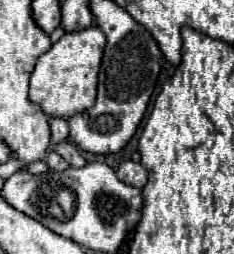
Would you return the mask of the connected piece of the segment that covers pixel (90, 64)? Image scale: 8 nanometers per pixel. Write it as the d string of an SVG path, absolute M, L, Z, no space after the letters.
M92 25L78 33L66 33L50 51L40 55L36 69L30 77L30 101L38 105L48 117L70 119L76 113L86 111L94 105L98 69L102 61L102 51L106 45L104 33Z

